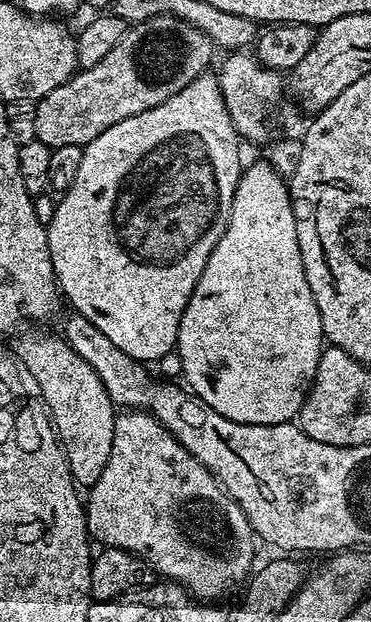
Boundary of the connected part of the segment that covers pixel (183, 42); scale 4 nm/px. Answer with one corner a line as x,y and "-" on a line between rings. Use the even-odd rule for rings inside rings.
154,16
140,24
133,24
124,32
121,42
101,58
91,68
76,71
65,83
57,86
57,90
49,90
34,105
35,132
34,139
40,140
46,148
60,148
61,146
86,146
97,138
97,134
105,134
109,126
117,126
130,116
141,114
145,110
153,110
153,106
161,106
173,94
183,89
194,76
204,75
207,63
211,60
213,45
193,26
181,22
172,16

